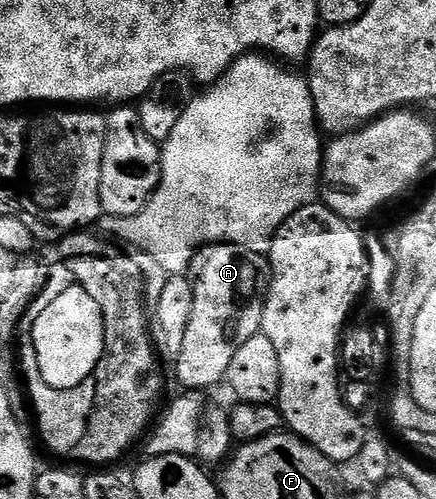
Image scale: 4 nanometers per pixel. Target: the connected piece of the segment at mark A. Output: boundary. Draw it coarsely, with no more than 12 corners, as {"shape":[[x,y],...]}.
{"shape":[[193,253],[195,306],[175,362],[185,390],[226,379],[261,332],[269,261]]}

